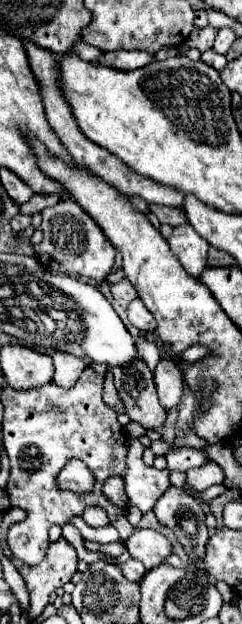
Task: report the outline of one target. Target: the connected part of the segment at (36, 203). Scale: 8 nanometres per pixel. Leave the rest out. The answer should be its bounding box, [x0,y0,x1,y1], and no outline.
[19,194,59,216]

